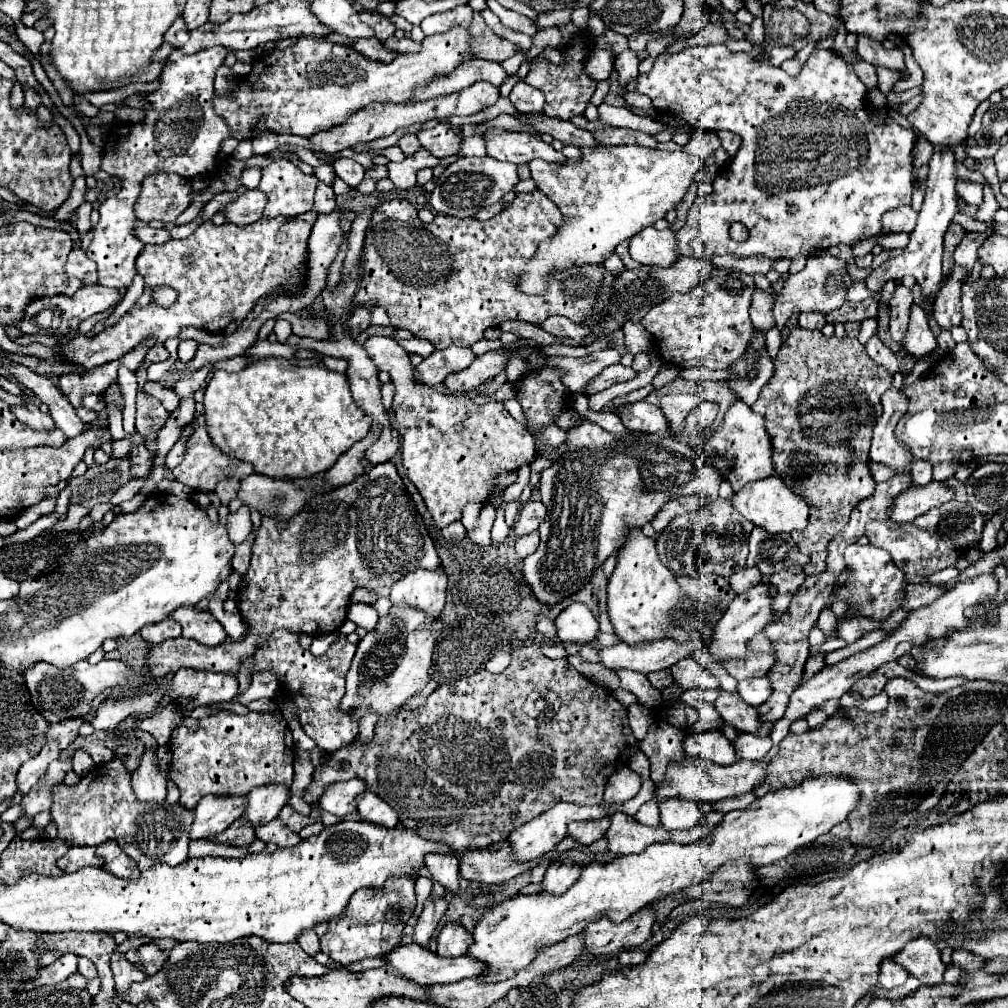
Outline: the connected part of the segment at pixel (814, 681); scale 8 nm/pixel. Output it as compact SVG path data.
M984 573L984 575L978 575L978 577L970 579L970 581L958 583L952 591L944 593L944 595L938 597L934 603L930 603L930 605L926 605L926 607L920 607L920 609L916 609L916 611L910 611L908 617L898 625L898 629L892 631L884 641L880 641L880 643L876 643L874 647L864 649L864 651L860 651L860 653L856 653L856 655L844 659L844 661L840 661L840 663L826 665L820 673L816 673L814 677L810 677L806 683L802 683L802 685L792 693L790 705L788 705L784 717L780 719L780 721L777 721L772 727L770 738L773 746L777 747L782 739L786 737L790 732L791 724L796 721L796 719L804 717L808 711L812 711L816 705L820 705L820 703L824 703L824 701L828 701L828 699L840 699L844 693L848 693L848 691L852 689L852 685L854 685L860 677L874 673L878 667L882 667L882 665L886 665L886 663L890 663L890 661L898 661L902 655L910 653L912 647L916 647L916 645L922 647L922 645L926 643L926 639L930 639L930 637L938 639L938 637L946 637L946 633L948 633L950 629L964 629L964 627L968 625L968 621L966 621L966 617L964 617L964 609L976 605L978 601L982 601L982 599L986 599L986 597L988 597L988 599L994 597L996 591L998 591L998 581L996 581L996 577L994 577L992 573Z

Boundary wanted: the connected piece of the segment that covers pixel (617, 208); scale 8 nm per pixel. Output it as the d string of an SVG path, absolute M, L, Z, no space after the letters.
M598 145L582 147L580 159L568 159L566 165L548 161L530 161L530 173L536 187L560 209L564 225L552 239L538 245L532 261L520 273L516 289L526 295L546 293L550 275L582 265L602 265L618 243L628 241L638 231L654 225L674 209L698 169L702 159L684 151L660 151L638 145Z

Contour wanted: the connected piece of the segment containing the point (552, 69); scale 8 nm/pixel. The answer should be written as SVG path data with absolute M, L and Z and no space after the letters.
M582 29L582 37L578 37L578 41L574 41L574 49L570 49L570 53L562 53L562 59L564 59L562 65L550 63L544 55L538 55L534 59L532 69L524 81L544 93L544 97L546 97L544 113L546 115L556 117L556 119L570 119L574 115L584 113L586 105L590 103L590 99L596 91L596 81L584 71L584 65L586 65L590 51L592 51L592 35L588 29Z

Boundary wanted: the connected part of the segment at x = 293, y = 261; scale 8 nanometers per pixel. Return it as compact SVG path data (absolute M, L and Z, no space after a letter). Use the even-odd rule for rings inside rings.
M316 211L302 213L296 219L286 219L286 217L276 217L276 219L258 219L256 223L250 225L234 225L226 223L222 227L216 227L212 221L206 221L200 225L190 237L186 239L172 239L162 245L146 245L142 253L138 255L136 269L144 277L146 285L152 289L156 285L168 285L178 293L176 303L170 309L158 307L156 303L150 303L144 309L132 307L116 325L96 333L96 335L74 335L66 345L58 347L58 353L62 359L74 365L84 365L86 369L98 367L104 363L110 363L114 359L120 359L128 351L132 351L136 345L140 345L146 337L154 337L158 345L164 345L166 339L178 337L182 327L198 327L210 333L220 333L226 329L228 323L232 321L244 321L246 315L254 309L260 297L264 297L268 291L276 293L296 293L304 285L304 267L306 267L306 245L310 237L310 229L316 221Z

